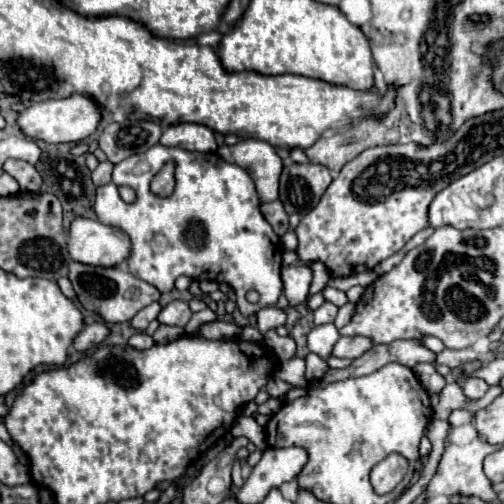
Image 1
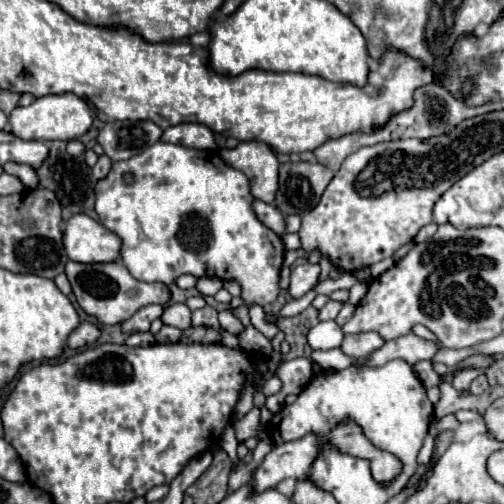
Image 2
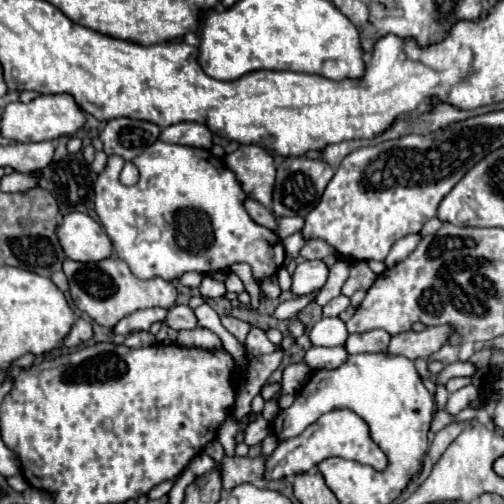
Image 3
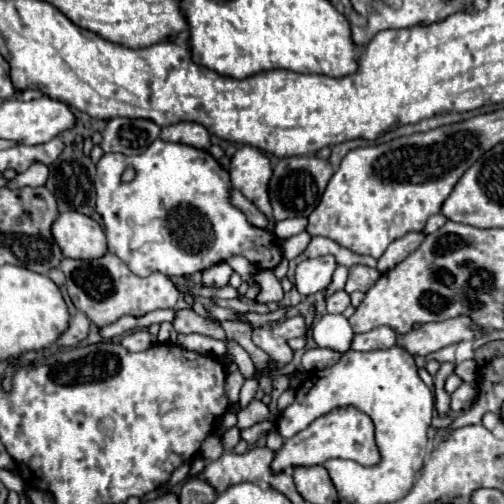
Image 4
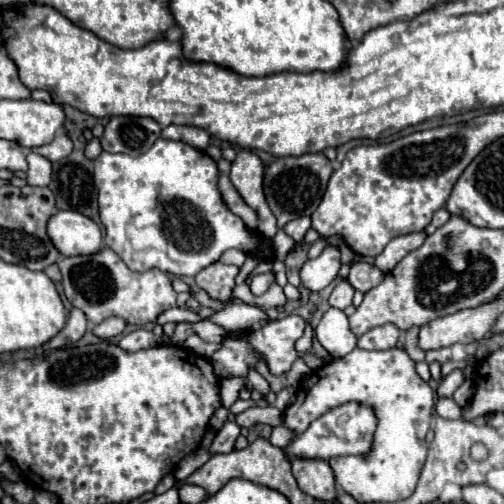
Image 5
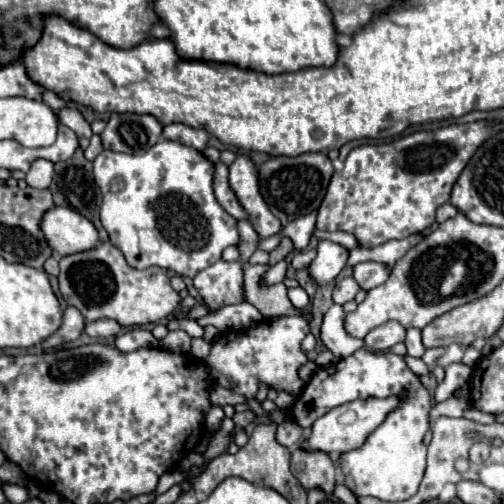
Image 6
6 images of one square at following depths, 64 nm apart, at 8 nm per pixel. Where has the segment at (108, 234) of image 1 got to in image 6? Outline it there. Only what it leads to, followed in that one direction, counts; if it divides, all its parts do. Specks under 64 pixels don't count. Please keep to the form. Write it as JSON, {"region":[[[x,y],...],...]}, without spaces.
{"region":[[[52,208],[42,218],[42,232],[58,256],[86,252],[100,242],[96,226],[70,208]]]}

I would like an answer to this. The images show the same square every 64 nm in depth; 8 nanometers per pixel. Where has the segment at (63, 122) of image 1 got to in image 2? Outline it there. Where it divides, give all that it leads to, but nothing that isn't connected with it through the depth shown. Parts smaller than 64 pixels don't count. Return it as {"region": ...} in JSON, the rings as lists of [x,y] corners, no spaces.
{"region":[[[72,94],[36,98],[30,106],[14,108],[14,112],[10,114],[12,134],[24,140],[64,140],[64,142],[78,140],[82,134],[90,130],[92,122],[94,122],[94,116],[88,104],[84,104],[80,96],[72,96]]]}

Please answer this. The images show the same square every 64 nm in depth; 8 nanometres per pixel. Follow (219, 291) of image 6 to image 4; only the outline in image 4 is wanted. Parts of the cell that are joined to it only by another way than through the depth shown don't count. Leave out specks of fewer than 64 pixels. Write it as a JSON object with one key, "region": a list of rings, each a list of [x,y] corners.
{"region":[[[222,262],[222,264],[216,264],[208,270],[204,270],[202,272],[202,282],[210,284],[210,286],[226,286],[230,274],[232,274],[232,268],[226,262]]]}

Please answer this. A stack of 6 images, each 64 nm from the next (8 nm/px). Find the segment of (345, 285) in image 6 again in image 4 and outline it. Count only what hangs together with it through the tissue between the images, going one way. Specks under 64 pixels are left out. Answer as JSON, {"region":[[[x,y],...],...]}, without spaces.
{"region":[[[344,290],[332,294],[332,296],[326,300],[326,308],[328,308],[330,314],[340,314],[340,312],[344,312],[348,306],[350,306],[350,296],[348,296]]]}

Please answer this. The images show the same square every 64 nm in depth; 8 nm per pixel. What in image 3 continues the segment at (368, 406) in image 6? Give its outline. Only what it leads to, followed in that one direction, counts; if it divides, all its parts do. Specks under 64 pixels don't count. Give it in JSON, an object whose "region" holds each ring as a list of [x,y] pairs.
{"region":[[[336,410],[336,412],[324,414],[316,424],[308,426],[300,436],[280,442],[278,448],[266,458],[264,478],[270,482],[270,480],[296,476],[296,474],[306,474],[306,472],[312,472],[320,460],[330,456],[358,460],[362,464],[376,468],[378,472],[382,472],[388,466],[388,458],[372,442],[366,422],[360,416],[356,416],[352,410]]]}

